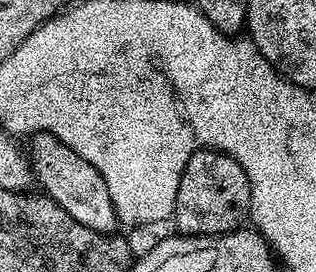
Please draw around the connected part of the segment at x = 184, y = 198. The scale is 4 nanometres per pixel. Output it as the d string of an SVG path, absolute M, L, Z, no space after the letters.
M199 149L194 152L184 173L180 177L180 189L176 193L176 205L172 223L179 227L183 236L188 235L226 235L239 230L242 222L247 222L250 214L250 182L244 169L234 158L222 149Z

